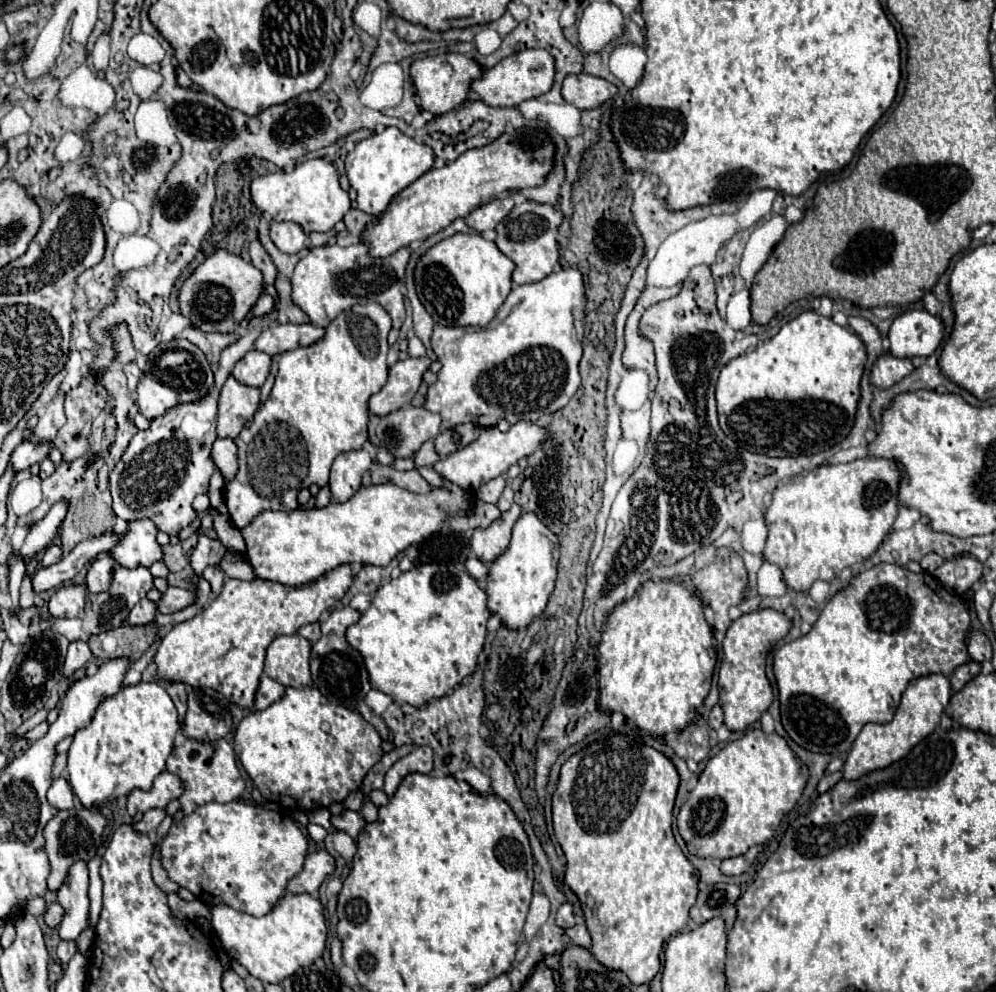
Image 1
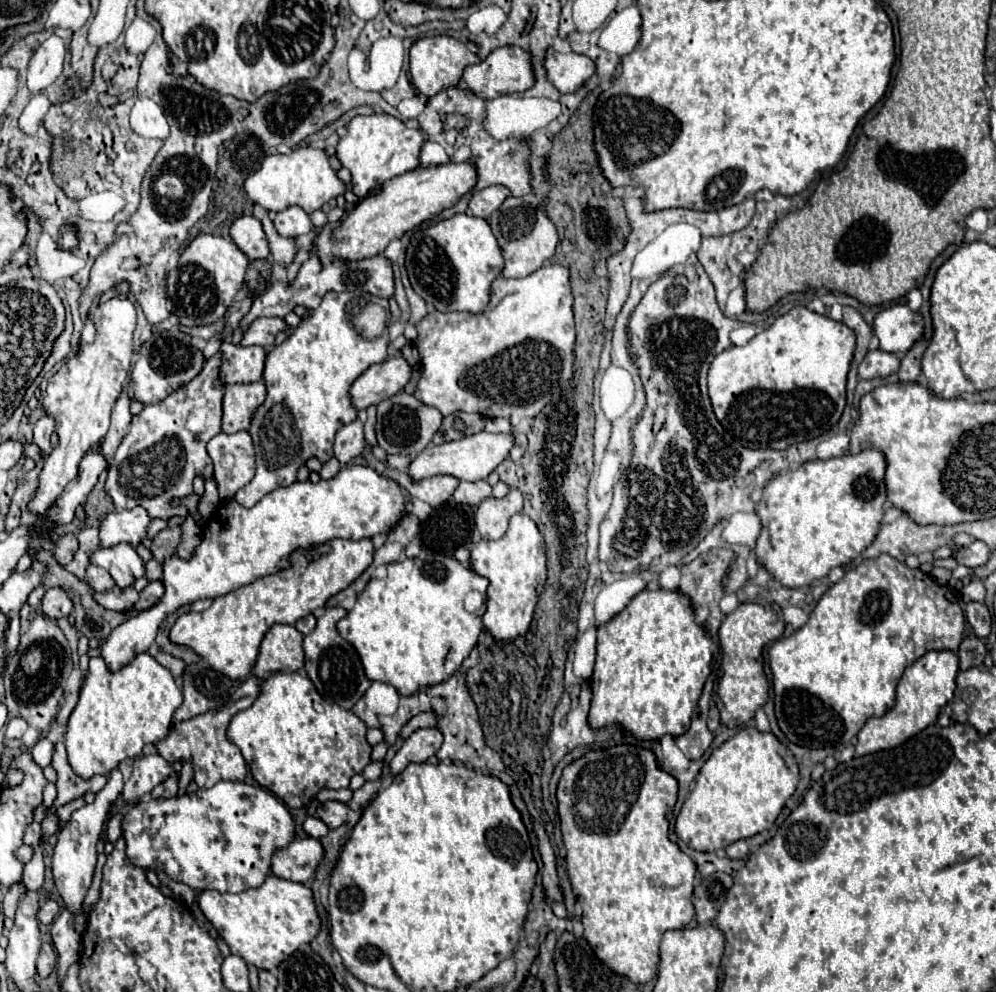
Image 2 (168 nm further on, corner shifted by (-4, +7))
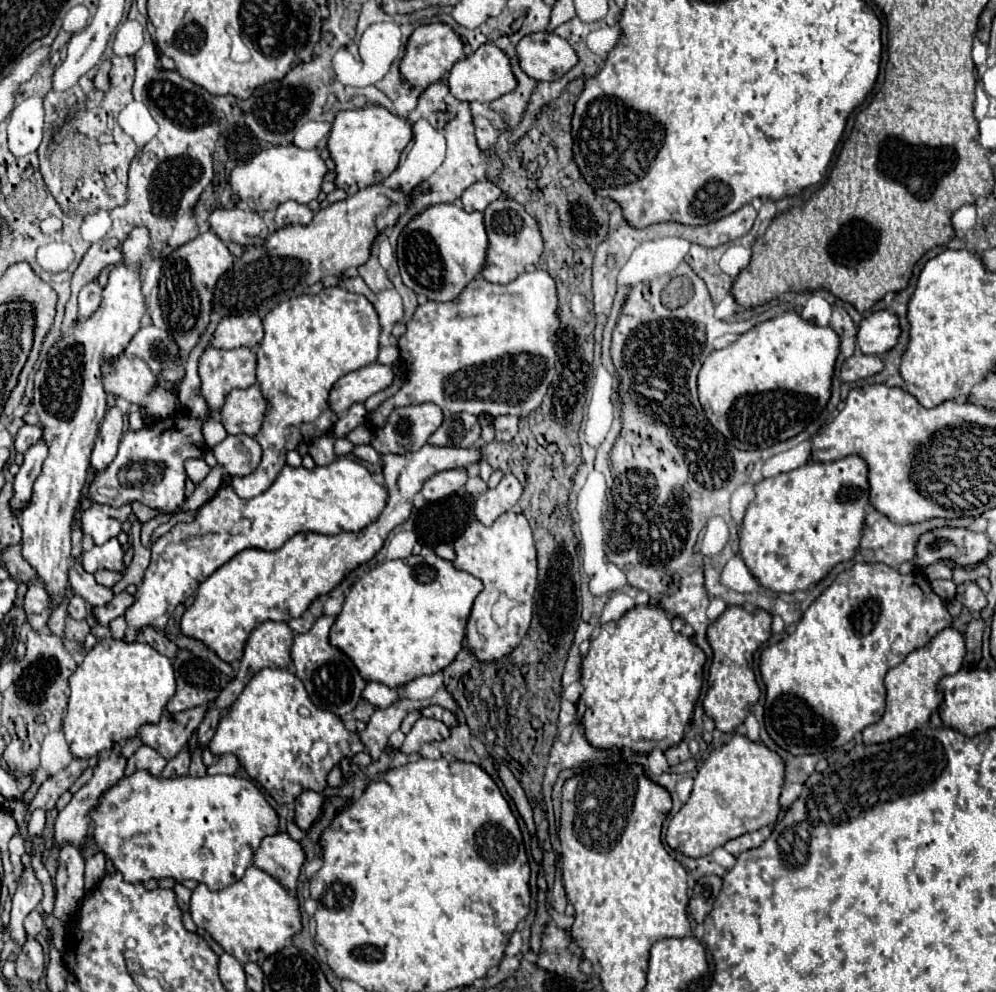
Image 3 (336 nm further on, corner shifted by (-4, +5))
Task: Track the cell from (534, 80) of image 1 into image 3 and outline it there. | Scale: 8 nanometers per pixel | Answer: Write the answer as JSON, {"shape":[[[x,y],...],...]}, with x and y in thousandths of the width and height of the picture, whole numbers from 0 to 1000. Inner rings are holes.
{"shape":[[[485,44],[477,52],[473,52],[469,58],[461,60],[453,69],[449,85],[451,85],[451,93],[465,103],[495,103],[497,99],[509,93],[515,93],[519,87],[511,67],[511,58],[497,44]]]}

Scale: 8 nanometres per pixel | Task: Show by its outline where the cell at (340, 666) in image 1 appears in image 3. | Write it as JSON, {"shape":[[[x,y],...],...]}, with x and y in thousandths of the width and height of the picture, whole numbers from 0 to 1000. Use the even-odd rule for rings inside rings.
{"shape":[[[322,621],[318,623],[318,627],[314,629],[310,637],[296,639],[294,651],[292,651],[292,665],[294,665],[296,681],[300,681],[300,685],[308,694],[312,708],[320,716],[334,718],[336,722],[346,722],[362,706],[362,698],[368,688],[360,681],[356,669],[342,655],[330,649],[330,633],[334,627],[336,627],[336,621]]]}

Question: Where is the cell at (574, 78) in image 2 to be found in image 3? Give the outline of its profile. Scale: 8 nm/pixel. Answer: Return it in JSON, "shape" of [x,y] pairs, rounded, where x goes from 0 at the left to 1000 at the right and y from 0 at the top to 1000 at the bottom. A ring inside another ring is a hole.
{"shape":[[[535,32],[517,46],[521,67],[531,79],[559,81],[579,65],[577,50],[555,32]]]}

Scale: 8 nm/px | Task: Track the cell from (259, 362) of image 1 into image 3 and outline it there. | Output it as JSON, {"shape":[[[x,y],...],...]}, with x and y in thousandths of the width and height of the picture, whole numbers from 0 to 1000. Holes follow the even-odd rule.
{"shape":[[[208,349],[204,359],[200,361],[200,381],[202,381],[200,397],[202,397],[202,401],[206,401],[210,413],[222,415],[222,411],[226,407],[226,401],[230,399],[232,393],[254,389],[256,387],[256,369],[258,369],[258,359],[252,351],[220,353],[220,351]]]}

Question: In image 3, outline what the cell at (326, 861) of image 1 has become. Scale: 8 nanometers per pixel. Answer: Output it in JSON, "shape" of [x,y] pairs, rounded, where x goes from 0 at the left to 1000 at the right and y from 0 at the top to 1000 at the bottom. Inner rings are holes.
{"shape":[[[288,839],[266,843],[254,863],[254,873],[272,881],[290,899],[296,899],[296,891],[304,869],[306,861],[302,851],[290,845]]]}

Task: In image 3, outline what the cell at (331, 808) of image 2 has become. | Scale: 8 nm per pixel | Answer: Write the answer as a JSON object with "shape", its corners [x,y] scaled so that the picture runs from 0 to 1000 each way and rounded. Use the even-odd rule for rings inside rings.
{"shape":[[[302,798],[300,806],[296,806],[296,831],[302,837],[308,837],[314,827],[320,825],[322,821],[322,810],[324,810],[324,802],[320,798]]]}

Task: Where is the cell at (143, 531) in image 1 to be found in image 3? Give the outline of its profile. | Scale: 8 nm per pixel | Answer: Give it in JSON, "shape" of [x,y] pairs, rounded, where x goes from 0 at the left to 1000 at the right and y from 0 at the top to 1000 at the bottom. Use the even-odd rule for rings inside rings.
{"shape":[[[93,508],[83,516],[81,532],[85,538],[93,542],[95,548],[103,548],[109,542],[115,542],[121,536],[121,528],[132,518],[132,510],[126,508],[123,512],[111,512],[107,508]]]}

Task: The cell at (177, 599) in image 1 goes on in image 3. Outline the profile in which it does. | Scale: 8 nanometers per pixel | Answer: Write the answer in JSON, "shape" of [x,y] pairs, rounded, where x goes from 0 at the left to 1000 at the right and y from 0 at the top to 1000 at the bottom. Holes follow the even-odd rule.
{"shape":[[[119,597],[119,599],[115,599],[115,601],[111,603],[111,607],[107,607],[103,613],[93,613],[91,617],[93,617],[93,621],[97,623],[97,627],[109,629],[109,627],[115,625],[117,621],[126,619],[126,615],[134,609],[134,605],[136,605],[136,601],[132,601],[132,599],[128,599],[128,597]]]}

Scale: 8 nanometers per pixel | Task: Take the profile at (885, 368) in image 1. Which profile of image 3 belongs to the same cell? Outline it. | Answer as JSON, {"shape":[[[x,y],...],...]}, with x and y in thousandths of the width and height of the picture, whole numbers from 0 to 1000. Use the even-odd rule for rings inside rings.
{"shape":[[[858,355],[854,361],[850,361],[844,369],[844,383],[846,385],[858,385],[870,379],[877,379],[887,373],[887,365],[881,359],[868,359],[864,355]]]}

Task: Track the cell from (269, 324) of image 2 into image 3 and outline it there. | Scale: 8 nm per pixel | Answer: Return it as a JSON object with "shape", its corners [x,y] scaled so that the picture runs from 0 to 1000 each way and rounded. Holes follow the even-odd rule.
{"shape":[[[228,319],[220,325],[212,349],[216,351],[258,351],[258,347],[264,343],[264,327],[262,321],[252,319]]]}

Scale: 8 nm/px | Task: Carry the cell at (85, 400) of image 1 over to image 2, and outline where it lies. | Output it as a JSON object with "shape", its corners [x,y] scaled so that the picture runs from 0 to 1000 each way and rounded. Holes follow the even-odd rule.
{"shape":[[[113,300],[97,310],[93,310],[93,325],[97,329],[97,341],[83,349],[77,357],[67,361],[67,365],[49,381],[45,397],[45,413],[55,419],[59,450],[47,460],[39,492],[35,502],[29,506],[29,514],[41,520],[47,512],[53,510],[55,502],[63,492],[77,480],[79,466],[91,450],[97,450],[109,433],[109,419],[115,403],[119,401],[123,387],[128,383],[128,371],[134,365],[134,333],[136,333],[136,308],[126,300]]]}

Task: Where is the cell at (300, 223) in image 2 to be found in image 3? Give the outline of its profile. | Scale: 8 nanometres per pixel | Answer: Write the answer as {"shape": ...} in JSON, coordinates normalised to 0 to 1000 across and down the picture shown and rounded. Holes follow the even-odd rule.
{"shape":[[[284,204],[278,212],[276,212],[276,226],[280,230],[288,228],[288,226],[310,226],[314,222],[314,214],[308,206],[300,206],[300,204]]]}

